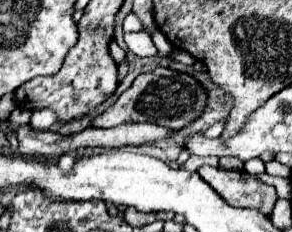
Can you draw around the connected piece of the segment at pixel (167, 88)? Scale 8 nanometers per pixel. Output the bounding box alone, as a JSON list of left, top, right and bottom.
[91,67,207,129]

